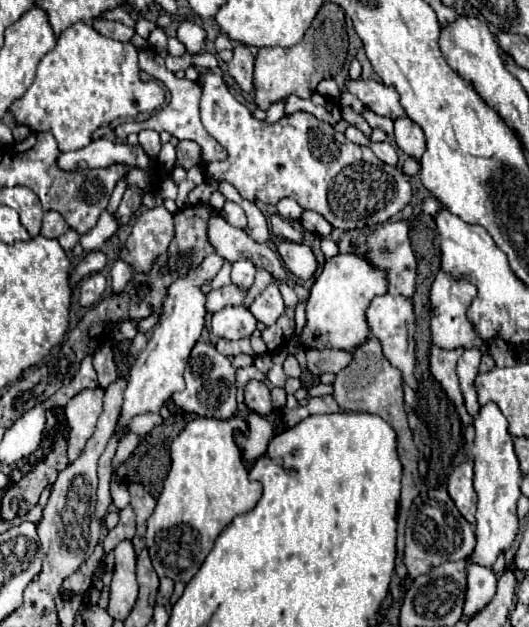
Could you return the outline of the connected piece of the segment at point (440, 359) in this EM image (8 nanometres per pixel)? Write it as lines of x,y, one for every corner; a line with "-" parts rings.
437,346
431,348
431,374
435,376
435,380
443,386
443,390
447,392
447,396
451,398
451,402
457,406
463,402
463,394
459,390
459,378
457,378
457,360
461,358
463,348
455,348
455,350
441,350

